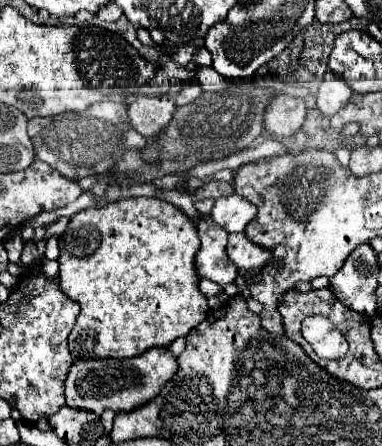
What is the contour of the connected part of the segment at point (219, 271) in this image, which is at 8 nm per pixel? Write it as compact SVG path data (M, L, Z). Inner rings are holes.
M210 217L196 219L194 223L200 237L200 249L194 257L198 277L212 279L222 287L234 283L234 279L238 277L238 269L230 263L226 255L228 233L222 231L222 227L218 227Z

